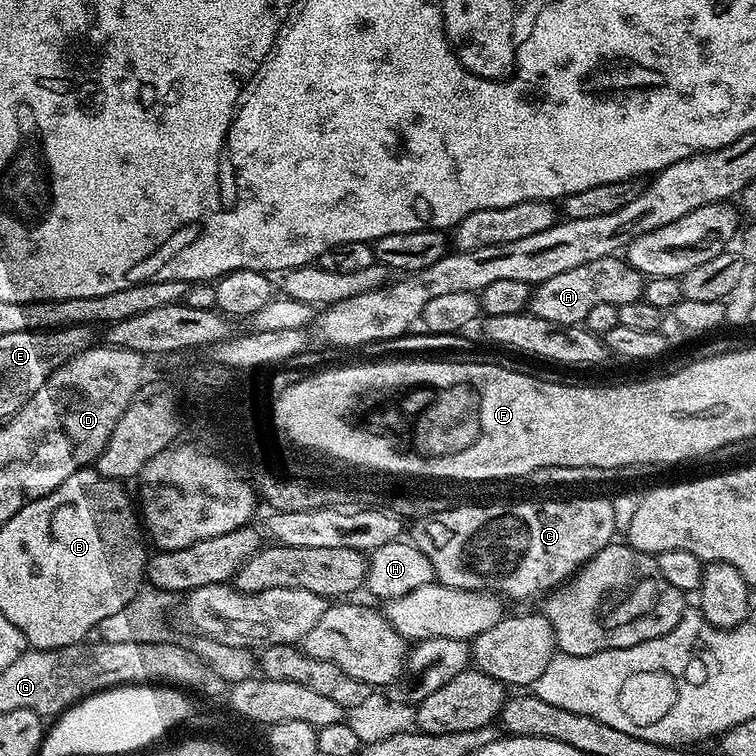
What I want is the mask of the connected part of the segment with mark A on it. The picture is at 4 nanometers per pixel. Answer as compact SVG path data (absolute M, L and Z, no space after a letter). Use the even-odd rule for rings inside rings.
M619 255L594 258L594 262L574 266L574 270L566 270L555 278L546 278L546 282L535 285L528 298L527 311L557 326L580 326L593 306L625 306L639 301L644 292L644 282L645 277Z

